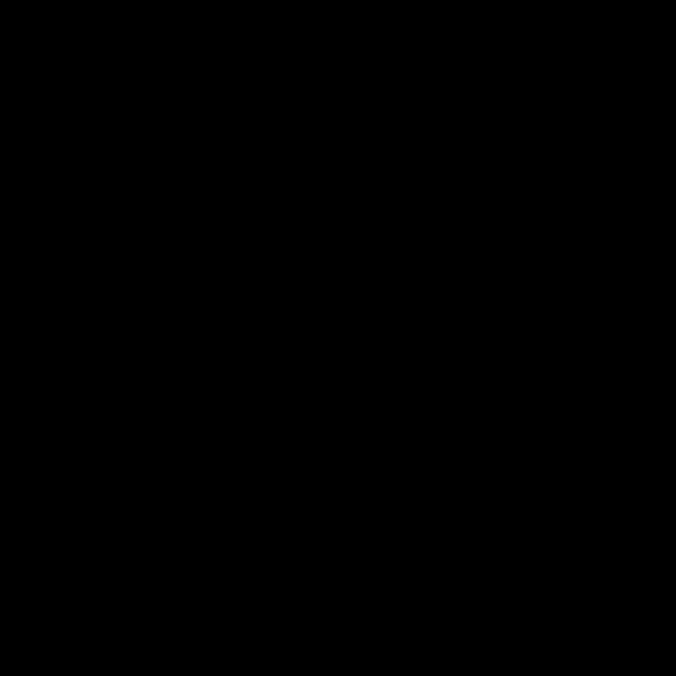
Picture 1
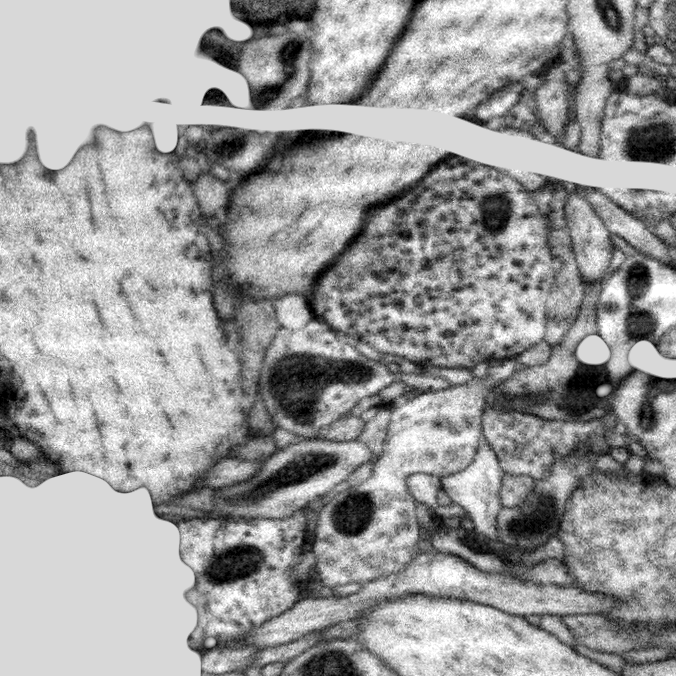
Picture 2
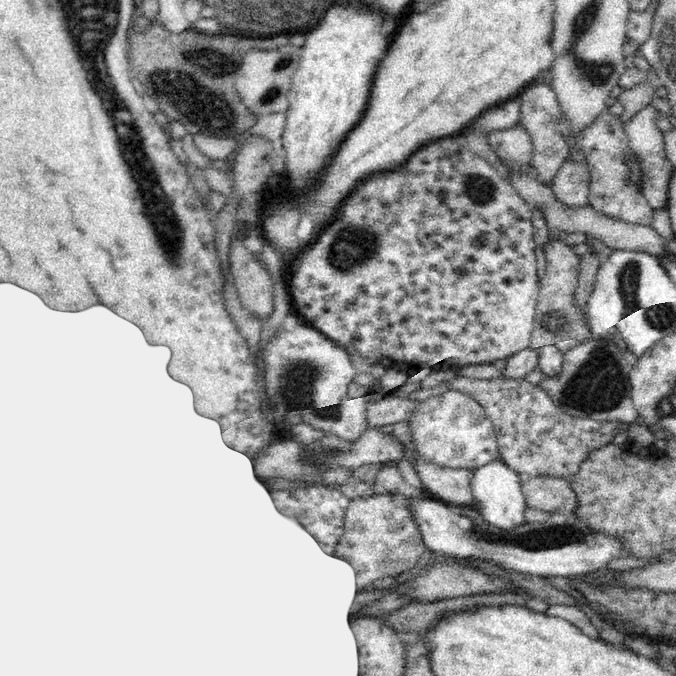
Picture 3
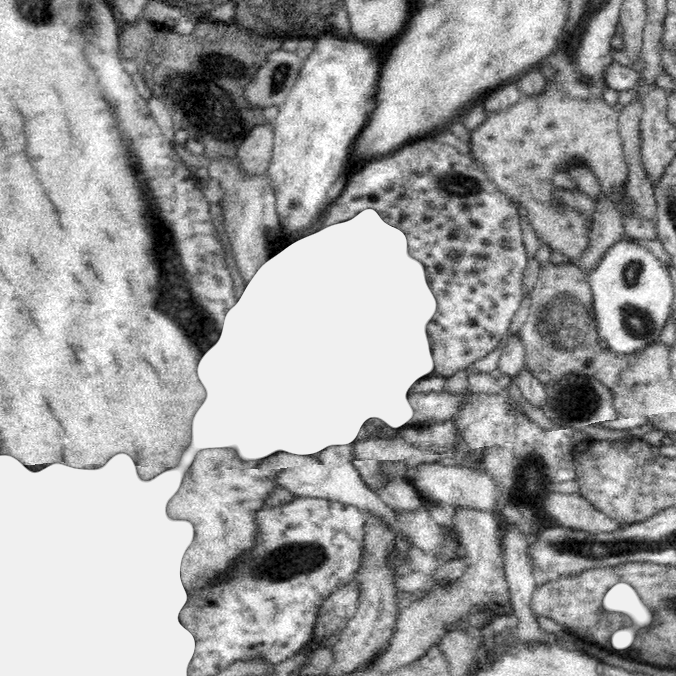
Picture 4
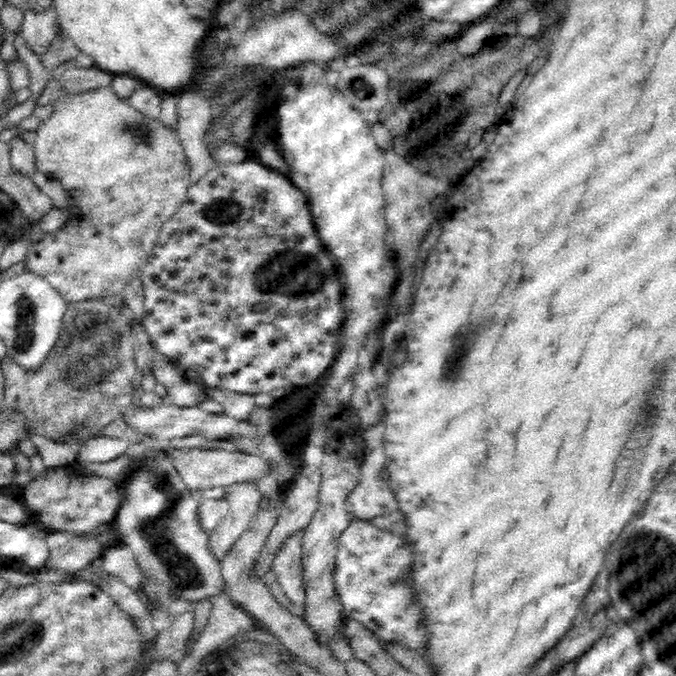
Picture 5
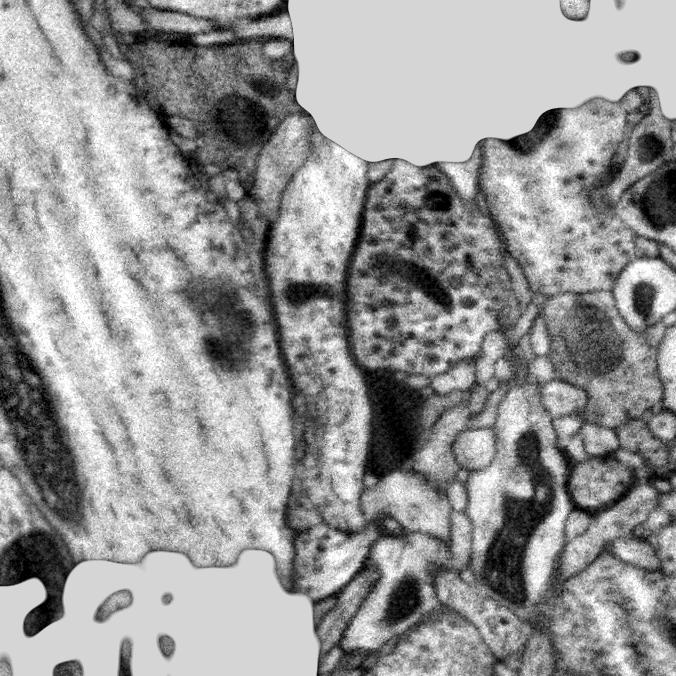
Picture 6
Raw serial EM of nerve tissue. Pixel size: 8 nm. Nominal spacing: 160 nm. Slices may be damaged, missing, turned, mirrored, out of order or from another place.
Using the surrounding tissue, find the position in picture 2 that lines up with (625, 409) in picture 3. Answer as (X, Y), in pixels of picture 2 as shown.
(611, 426)

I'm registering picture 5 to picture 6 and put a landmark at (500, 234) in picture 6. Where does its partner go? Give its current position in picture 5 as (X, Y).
(170, 254)

